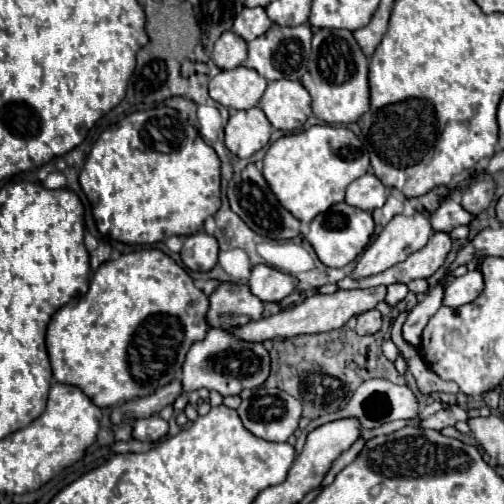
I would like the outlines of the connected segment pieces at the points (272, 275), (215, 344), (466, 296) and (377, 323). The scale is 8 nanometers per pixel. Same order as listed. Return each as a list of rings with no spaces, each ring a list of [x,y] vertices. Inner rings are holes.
[[[256,265],[252,269],[248,285],[250,285],[250,291],[260,301],[280,303],[284,297],[288,297],[296,289],[298,279],[290,273],[274,269],[270,265]]]
[[[210,329],[206,333],[206,337],[202,341],[196,341],[188,355],[186,355],[186,363],[182,367],[182,385],[184,385],[184,393],[196,391],[196,389],[210,389],[210,391],[218,391],[220,395],[240,395],[242,389],[254,389],[260,387],[270,375],[270,355],[264,349],[262,343],[246,343],[236,339],[230,331],[222,331],[222,329]]]
[[[480,269],[468,271],[462,277],[456,277],[448,287],[446,287],[446,297],[444,305],[448,307],[460,307],[466,303],[472,303],[484,289],[484,279]]]
[[[370,309],[362,315],[358,315],[358,323],[356,323],[358,335],[372,335],[372,333],[380,331],[380,327],[382,327],[382,317],[376,309]]]

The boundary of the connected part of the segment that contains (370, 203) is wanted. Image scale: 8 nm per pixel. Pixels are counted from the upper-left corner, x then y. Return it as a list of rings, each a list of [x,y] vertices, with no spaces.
[[[366,173],[346,189],[346,203],[362,211],[374,211],[382,207],[386,203],[386,197],[386,187],[374,173]]]

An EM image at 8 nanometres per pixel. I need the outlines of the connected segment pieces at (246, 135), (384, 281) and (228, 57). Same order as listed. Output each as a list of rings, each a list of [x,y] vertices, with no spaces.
[[[252,107],[248,111],[234,111],[224,131],[226,131],[226,147],[234,155],[246,159],[252,157],[256,151],[260,151],[270,141],[272,125],[262,109]]]
[[[434,233],[420,251],[412,253],[406,261],[390,267],[388,271],[370,277],[368,281],[370,285],[392,285],[392,283],[410,283],[414,279],[428,279],[446,261],[450,245],[452,241],[448,233]]]
[[[226,31],[220,35],[220,39],[214,43],[214,51],[212,51],[212,61],[220,67],[220,69],[234,69],[238,65],[244,63],[246,59],[246,41],[238,35],[234,35],[232,31]]]

